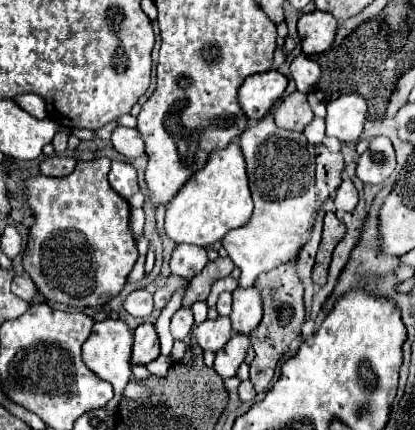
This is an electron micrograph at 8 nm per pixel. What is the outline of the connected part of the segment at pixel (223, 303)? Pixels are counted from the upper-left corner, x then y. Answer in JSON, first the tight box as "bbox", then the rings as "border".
{"bbox":[215,292,231,316],"border":[[[231,292],[219,294],[219,300],[217,300],[215,308],[217,308],[219,316],[229,316],[229,312],[231,312]]]}

